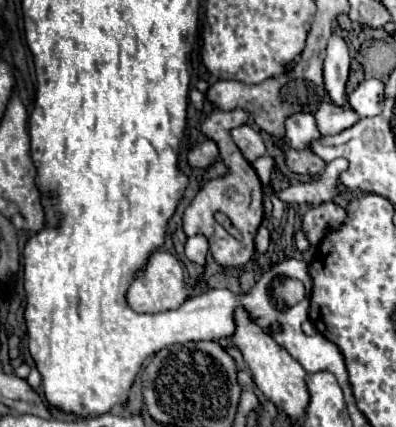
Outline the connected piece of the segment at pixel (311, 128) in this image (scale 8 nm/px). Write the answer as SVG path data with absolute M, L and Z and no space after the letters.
M295 113L293 117L287 119L285 127L291 149L311 149L311 143L321 139L315 117L309 113Z

